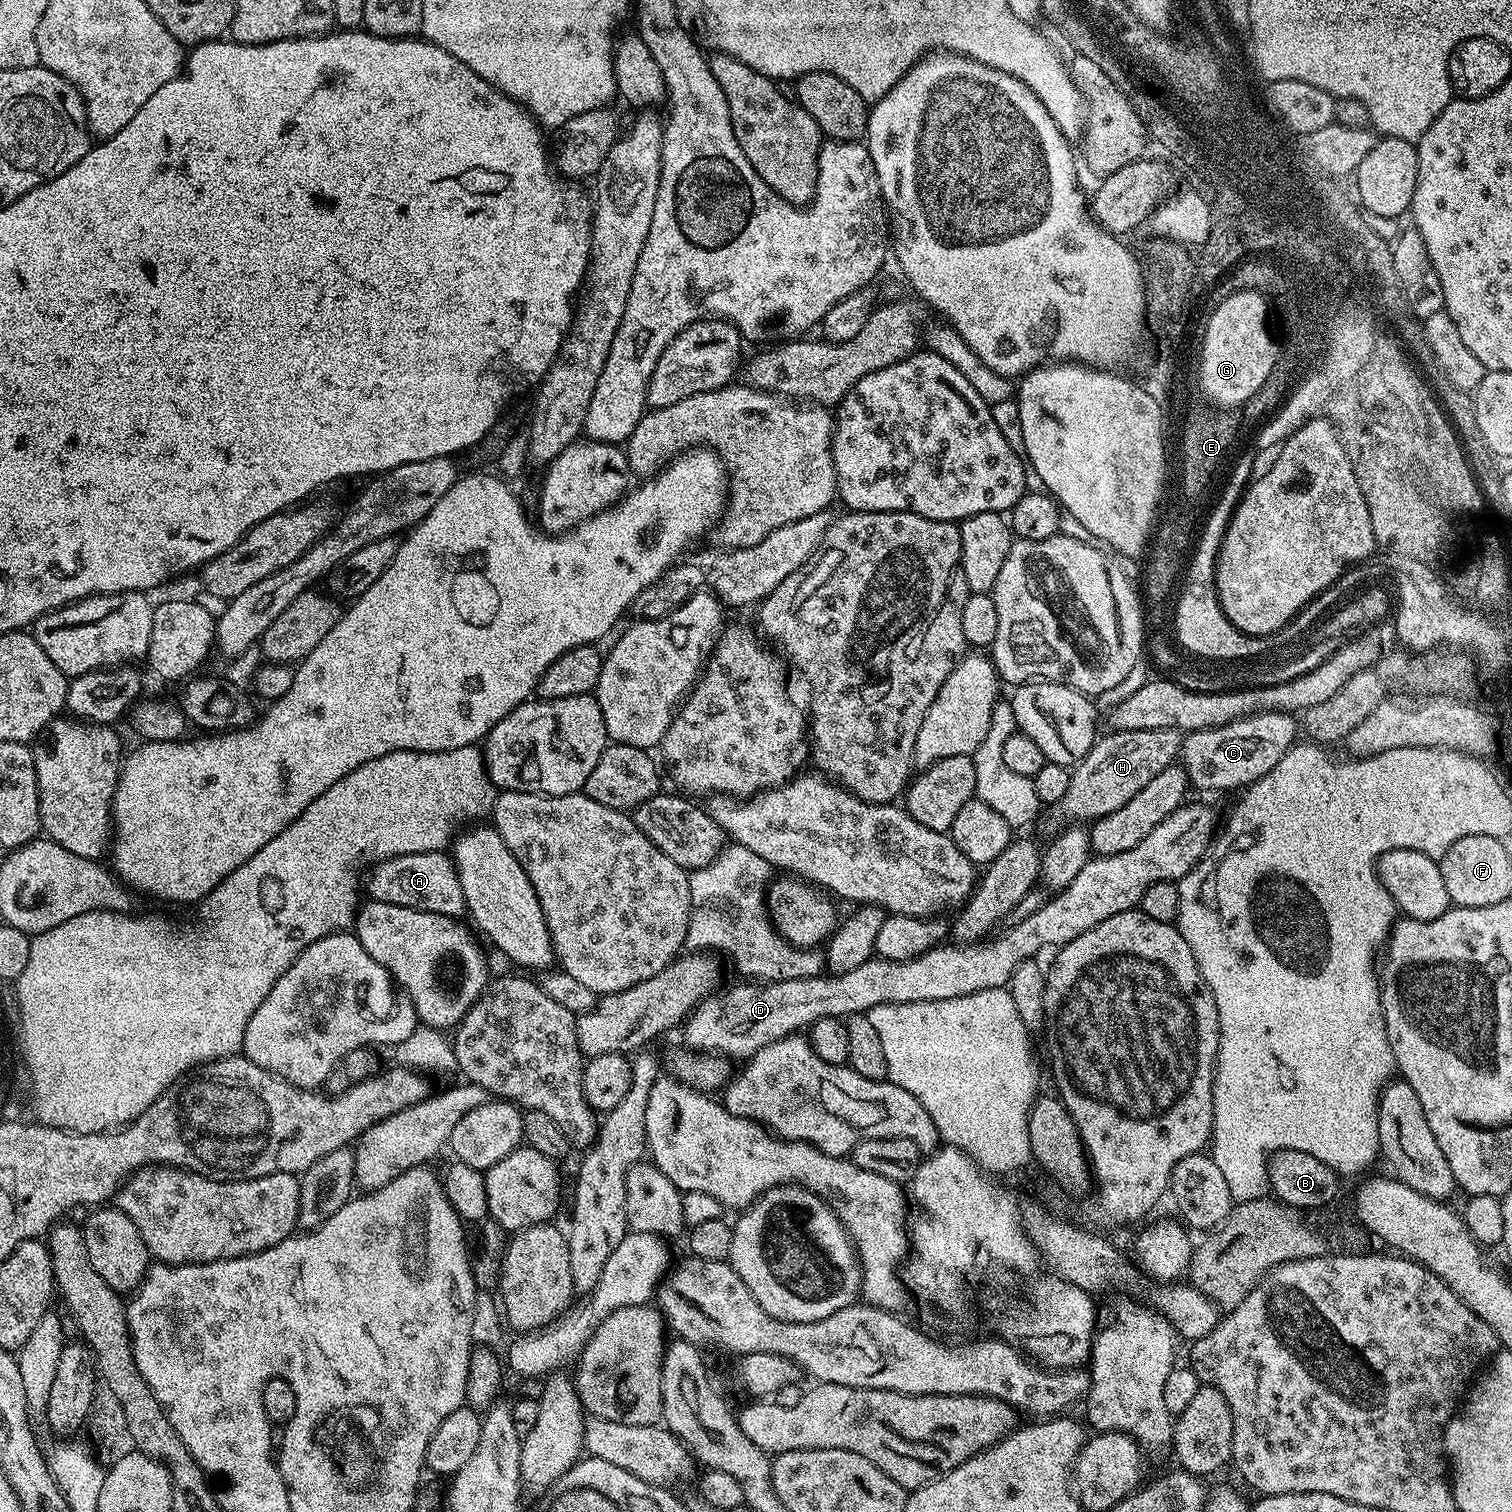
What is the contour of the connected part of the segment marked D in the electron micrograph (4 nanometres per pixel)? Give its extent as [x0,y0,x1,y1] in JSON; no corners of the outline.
[682,803,1222,1061]

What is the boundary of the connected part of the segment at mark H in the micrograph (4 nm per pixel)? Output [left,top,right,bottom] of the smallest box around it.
[1054,728,1182,822]

